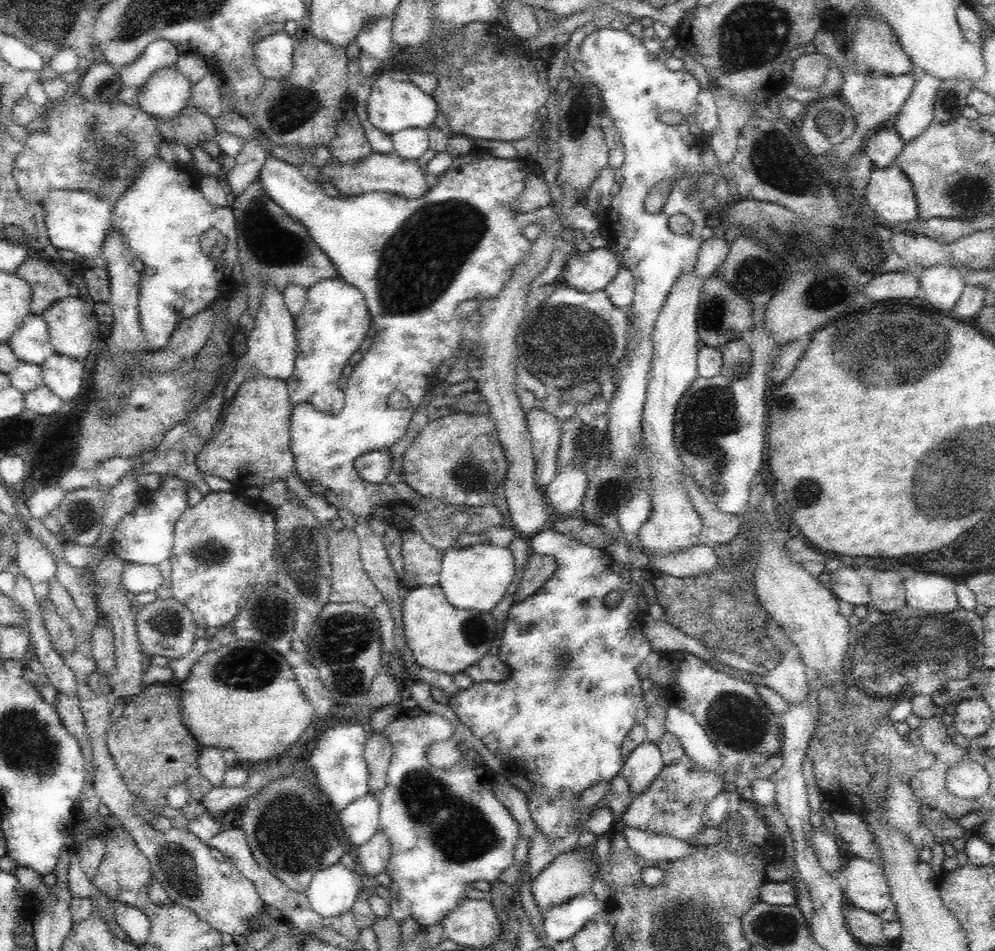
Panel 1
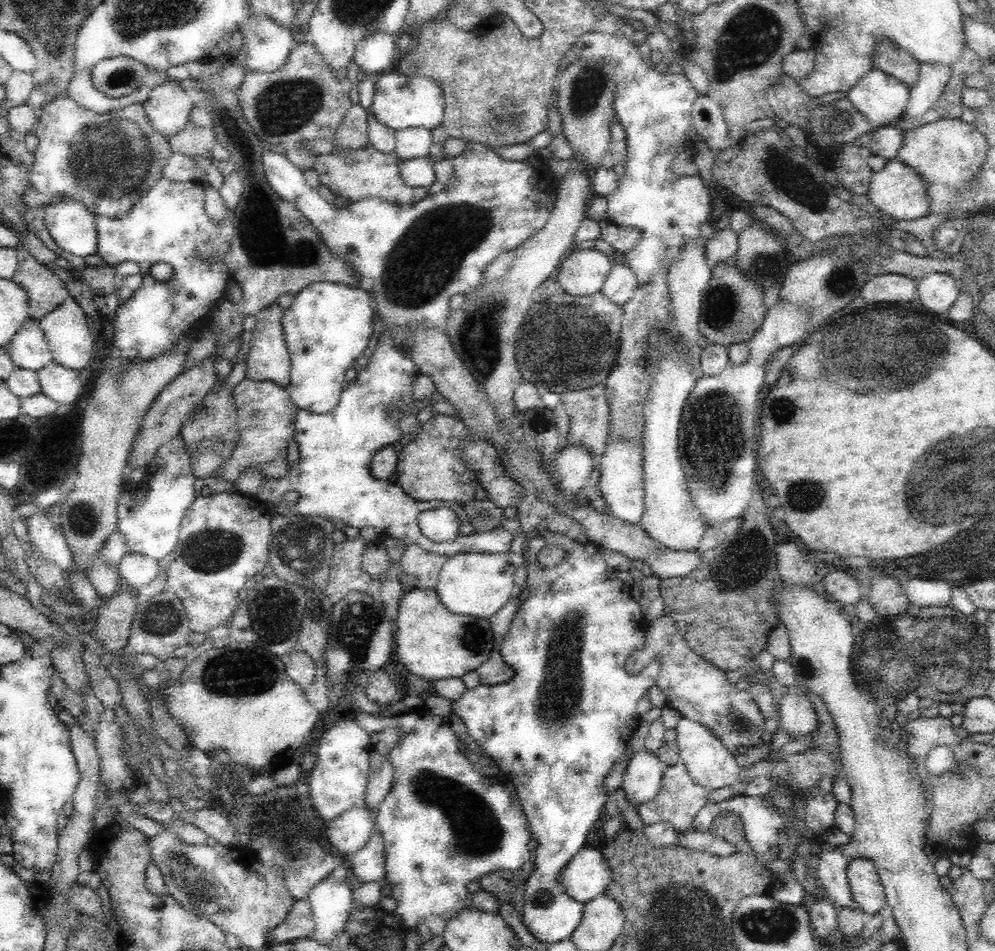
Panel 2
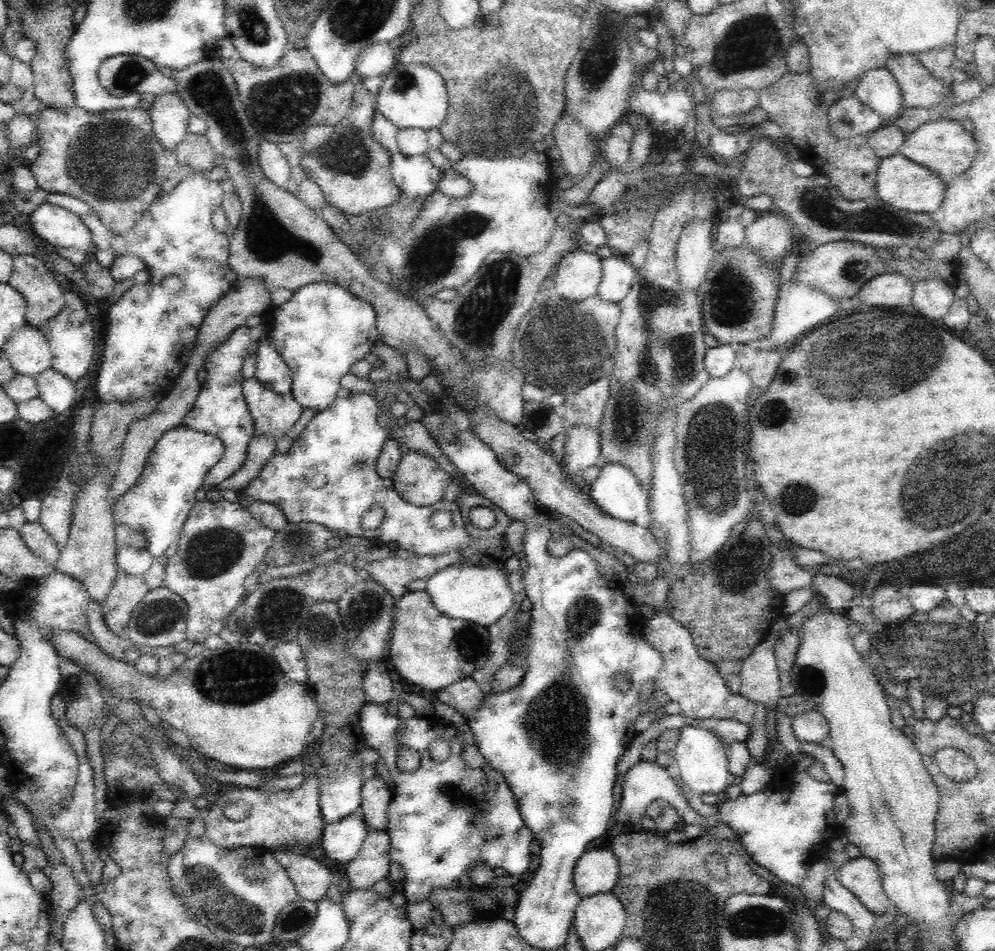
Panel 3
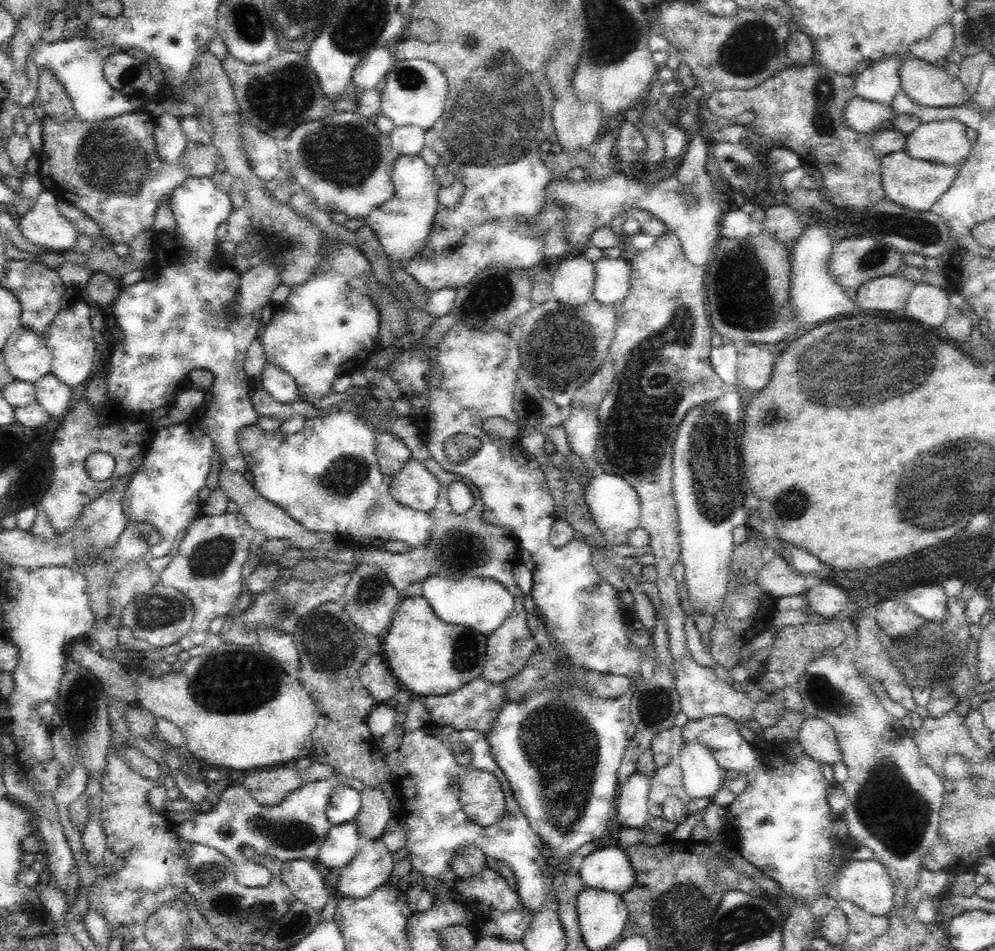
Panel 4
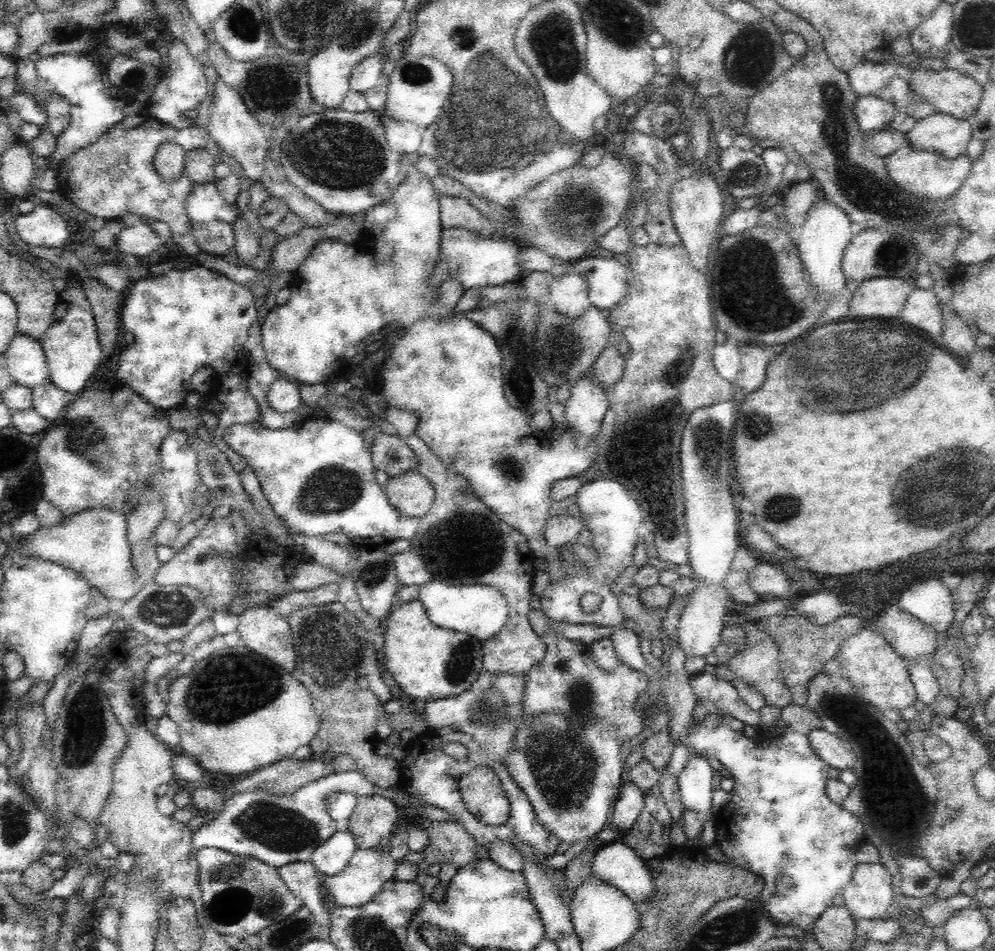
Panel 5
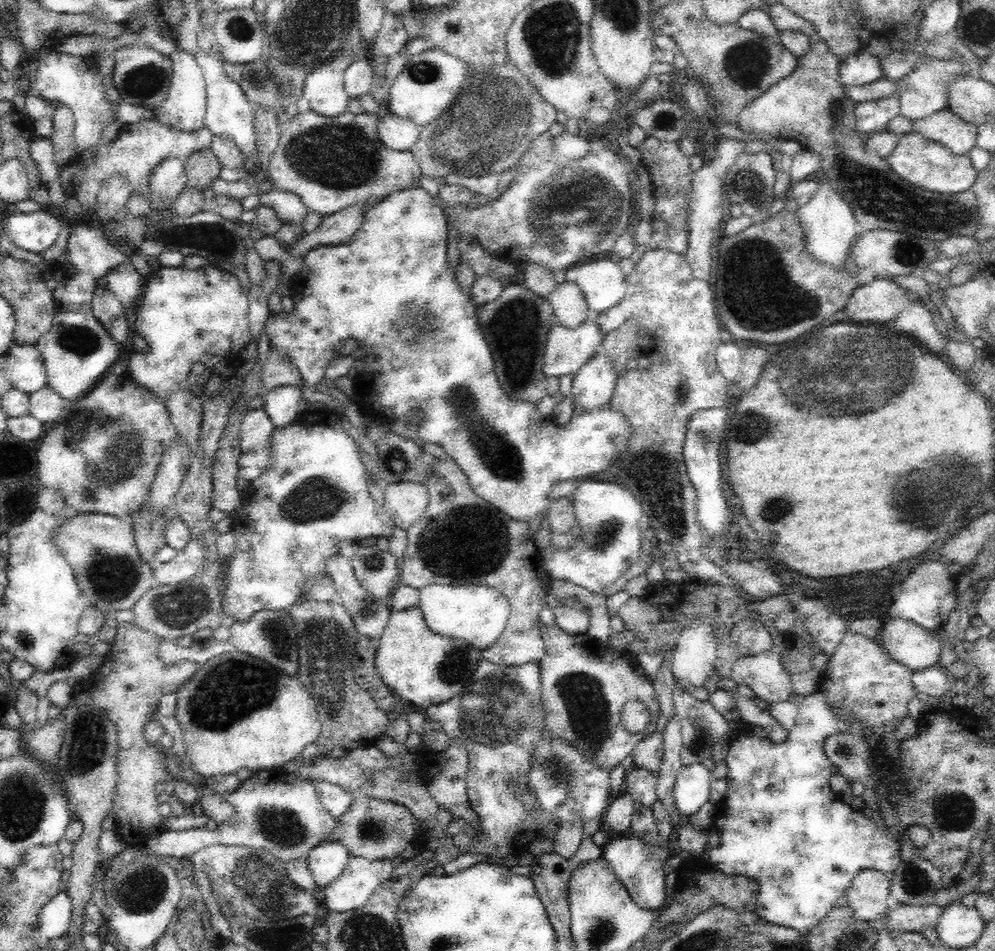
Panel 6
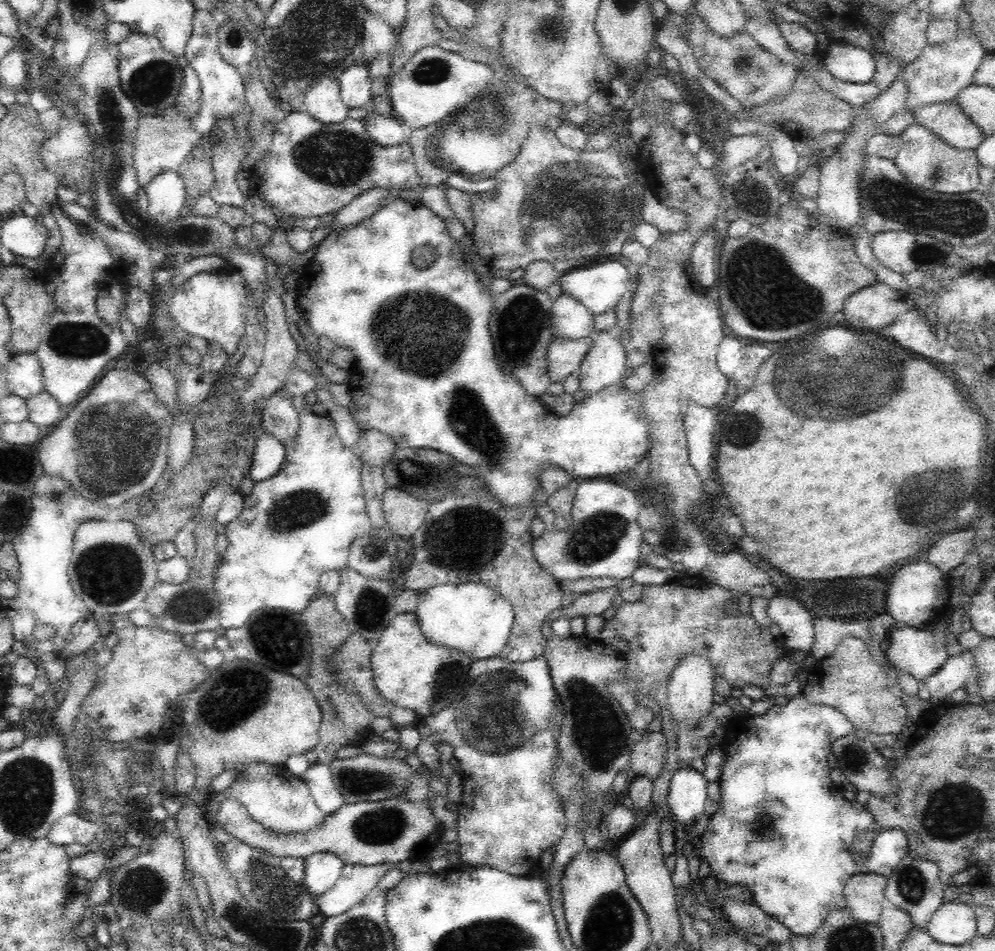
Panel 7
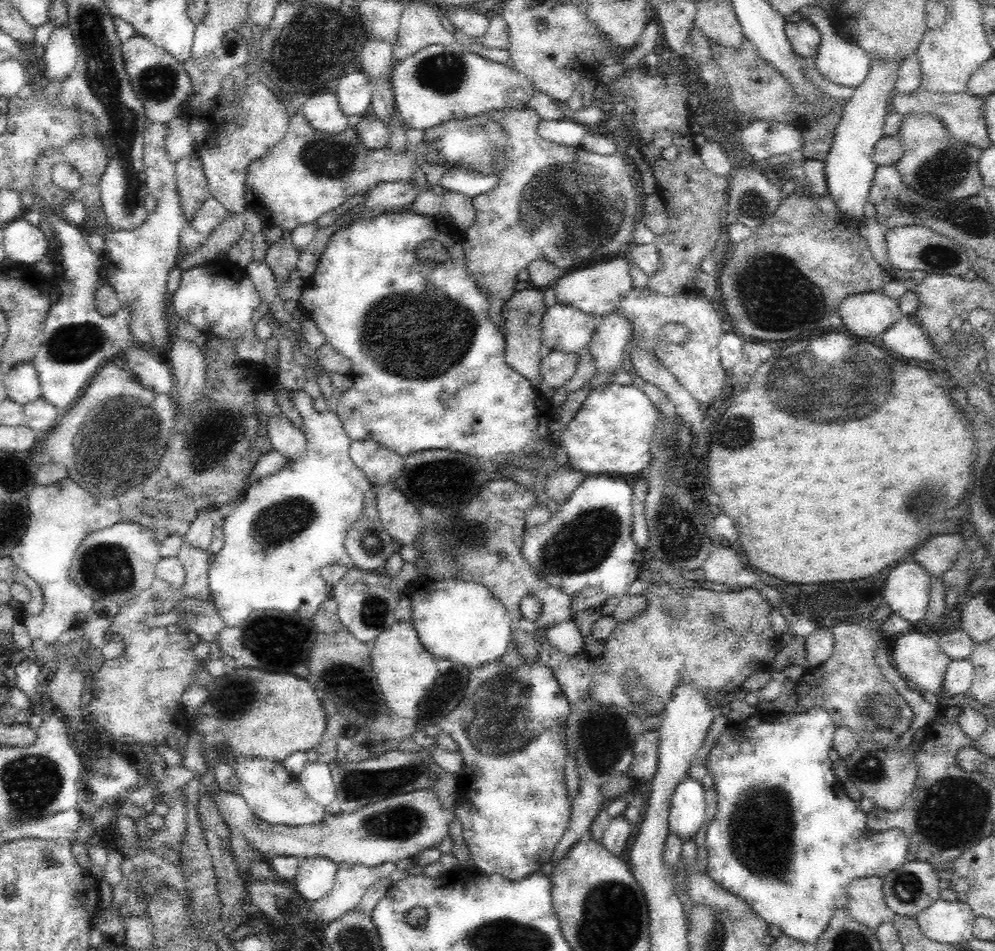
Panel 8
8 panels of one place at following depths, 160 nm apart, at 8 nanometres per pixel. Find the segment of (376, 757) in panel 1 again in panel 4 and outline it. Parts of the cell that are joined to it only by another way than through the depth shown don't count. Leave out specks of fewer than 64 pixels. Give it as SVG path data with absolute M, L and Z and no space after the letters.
M366 787L361 792L361 806L356 819L358 833L368 840L381 838L388 821L394 816L390 811L387 788Z

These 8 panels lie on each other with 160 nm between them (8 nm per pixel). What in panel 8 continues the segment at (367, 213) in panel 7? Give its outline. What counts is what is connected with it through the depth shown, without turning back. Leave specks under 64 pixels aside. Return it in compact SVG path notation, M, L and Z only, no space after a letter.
M414 180L411 182L383 182L377 184L365 194L364 209L402 208L402 206L411 204L418 193L428 190L432 190L432 188L429 188L427 182L424 186L418 186Z

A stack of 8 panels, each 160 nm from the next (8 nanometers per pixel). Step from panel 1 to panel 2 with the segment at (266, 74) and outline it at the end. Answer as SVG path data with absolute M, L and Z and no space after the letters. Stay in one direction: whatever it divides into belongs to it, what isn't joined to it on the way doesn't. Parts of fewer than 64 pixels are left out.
M249 15L240 26L243 35L241 49L234 55L245 71L274 72L284 66L290 52L297 44L290 28L282 27L268 15Z

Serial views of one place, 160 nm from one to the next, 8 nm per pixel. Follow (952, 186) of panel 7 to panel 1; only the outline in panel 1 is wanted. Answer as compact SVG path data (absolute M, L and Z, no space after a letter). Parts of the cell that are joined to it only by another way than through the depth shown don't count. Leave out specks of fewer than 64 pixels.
M895 165L874 167L863 199L885 224L899 225L917 219L918 203L910 179Z

